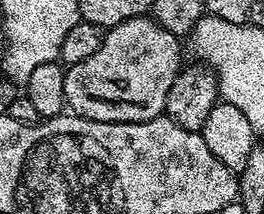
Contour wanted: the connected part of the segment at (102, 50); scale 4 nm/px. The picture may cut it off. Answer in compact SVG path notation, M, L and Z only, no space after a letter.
M150 16L124 20L109 27L103 33L100 48L96 48L96 52L92 52L88 60L80 60L80 64L65 71L65 105L78 117L91 118L97 122L143 122L163 117L168 100L168 88L172 88L172 80L176 80L178 71L184 65L182 45L176 35L160 28Z

